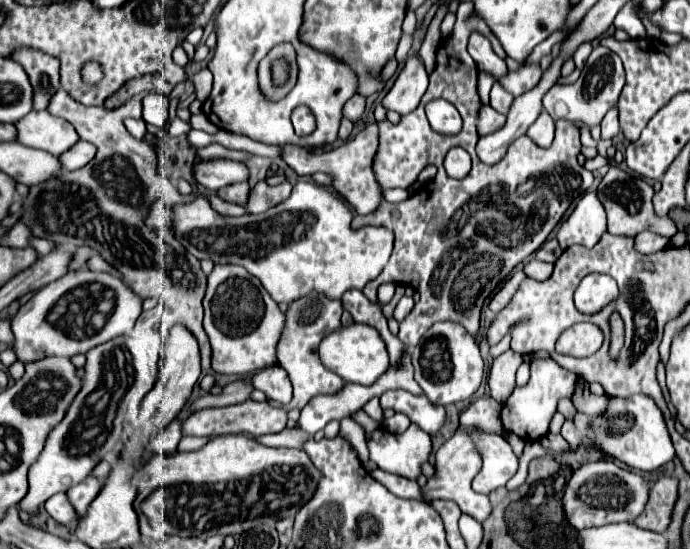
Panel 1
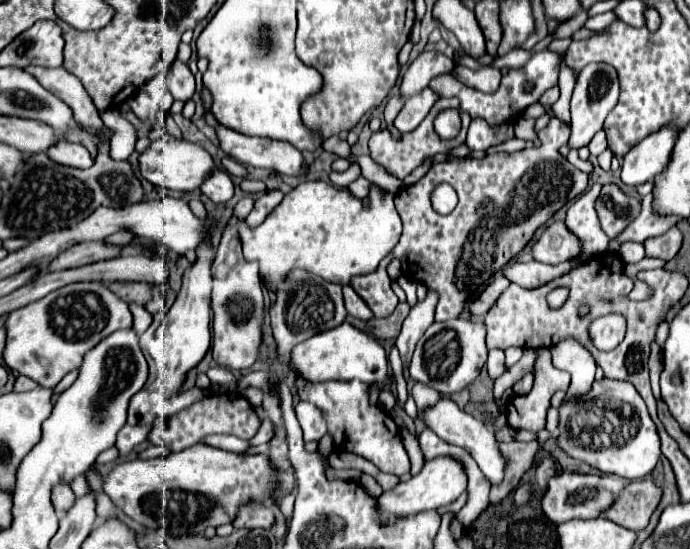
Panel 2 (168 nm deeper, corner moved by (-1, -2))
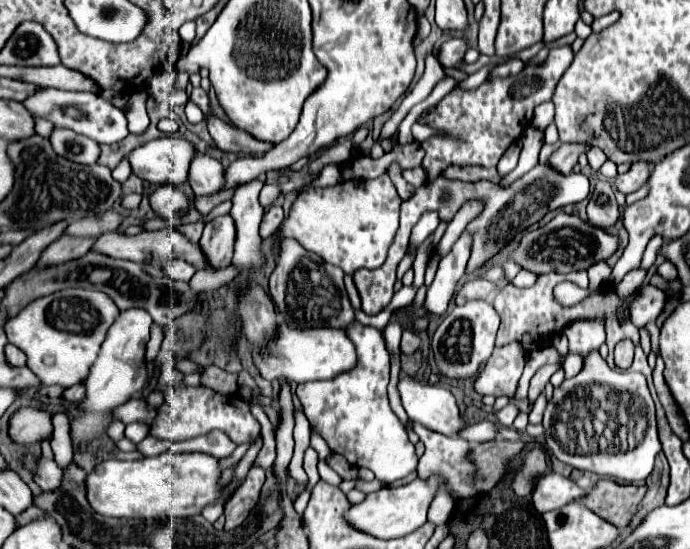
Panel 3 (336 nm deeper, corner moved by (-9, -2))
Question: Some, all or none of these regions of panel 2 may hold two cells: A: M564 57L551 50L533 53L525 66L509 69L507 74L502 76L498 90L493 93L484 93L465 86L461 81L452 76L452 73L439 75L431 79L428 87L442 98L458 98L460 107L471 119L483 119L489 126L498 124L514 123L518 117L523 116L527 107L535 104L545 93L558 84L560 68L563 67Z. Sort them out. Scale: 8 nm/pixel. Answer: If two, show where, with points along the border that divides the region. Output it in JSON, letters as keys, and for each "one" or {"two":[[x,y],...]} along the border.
{"A":"one"}

